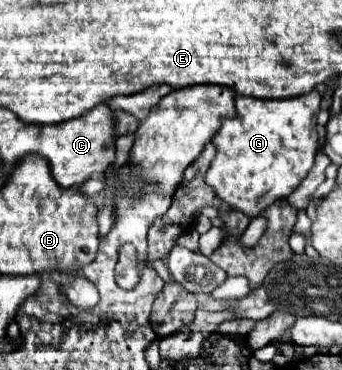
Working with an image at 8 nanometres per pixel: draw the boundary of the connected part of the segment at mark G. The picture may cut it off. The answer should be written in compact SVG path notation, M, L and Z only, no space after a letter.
M317 91L291 99L257 99L237 95L237 117L227 119L215 133L215 159L205 183L235 211L259 217L269 205L285 199L307 177L317 155L317 113L321 97Z

